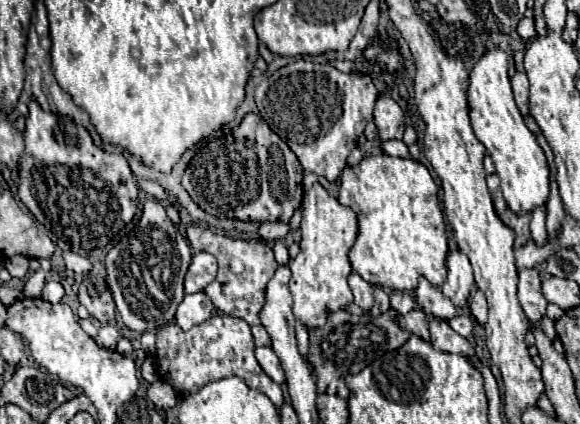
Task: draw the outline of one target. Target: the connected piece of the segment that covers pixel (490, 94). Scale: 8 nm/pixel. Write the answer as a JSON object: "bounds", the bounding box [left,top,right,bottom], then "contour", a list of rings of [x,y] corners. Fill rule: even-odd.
{"bounds":[468,50,550,214],"contour":[[[488,50],[470,74],[468,88],[470,120],[476,138],[486,146],[496,174],[500,176],[500,190],[508,208],[514,214],[530,214],[538,206],[546,206],[550,194],[550,170],[536,136],[526,128],[522,114],[516,108],[512,86],[508,78],[508,54],[502,50]]]}

